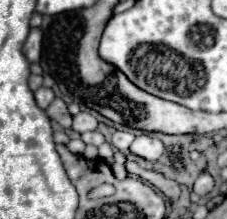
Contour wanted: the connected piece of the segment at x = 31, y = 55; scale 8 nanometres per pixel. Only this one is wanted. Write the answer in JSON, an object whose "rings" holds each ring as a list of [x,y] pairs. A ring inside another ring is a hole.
{"rings":[[[31,28],[25,44],[23,44],[23,52],[27,56],[29,62],[39,62],[41,58],[41,28]]]}

